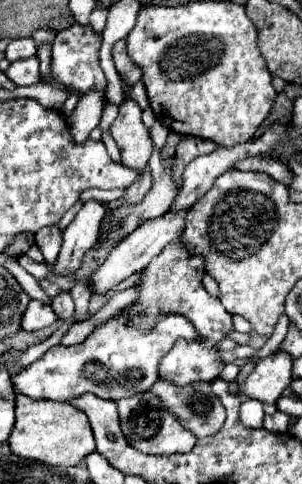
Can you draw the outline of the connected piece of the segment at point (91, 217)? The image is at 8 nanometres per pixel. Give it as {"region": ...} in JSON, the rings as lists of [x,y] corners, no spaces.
{"region":[[[96,200],[86,202],[84,208],[76,214],[72,224],[62,232],[62,248],[54,264],[56,274],[70,276],[80,268],[86,250],[92,248],[98,238],[98,230],[104,214],[106,208]]]}

